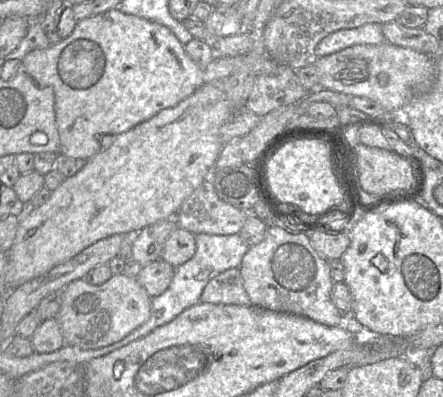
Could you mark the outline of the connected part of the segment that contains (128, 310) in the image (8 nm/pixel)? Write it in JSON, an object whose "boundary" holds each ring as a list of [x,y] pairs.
{"boundary":[[[117,274],[101,285],[91,285],[82,278],[64,287],[63,300],[55,319],[66,344],[81,349],[97,349],[120,341],[145,323],[150,316],[151,300],[137,277]]]}

